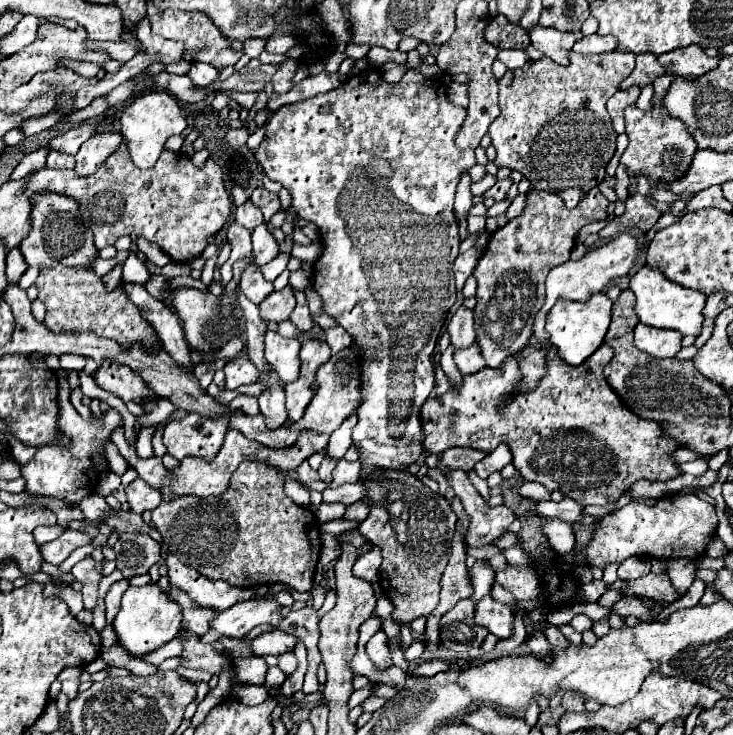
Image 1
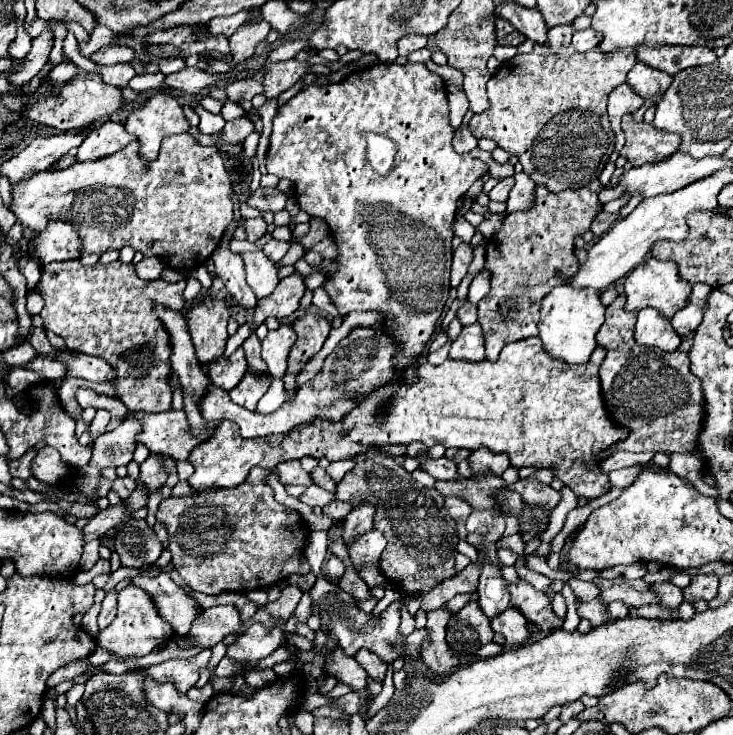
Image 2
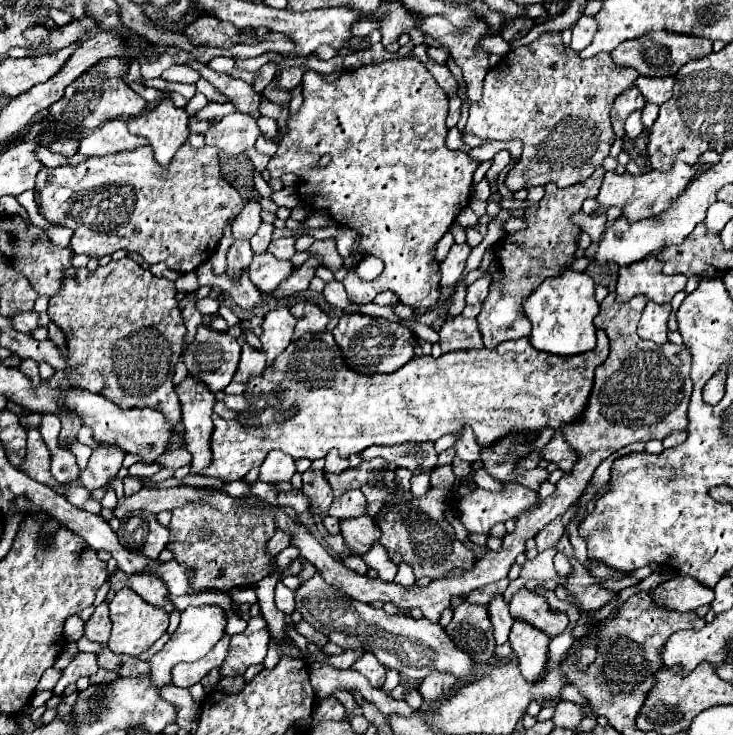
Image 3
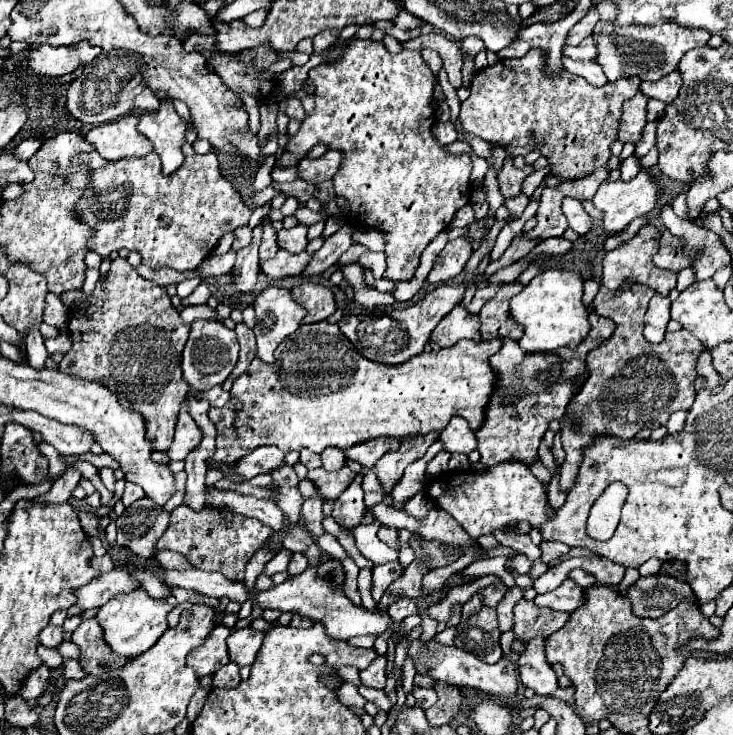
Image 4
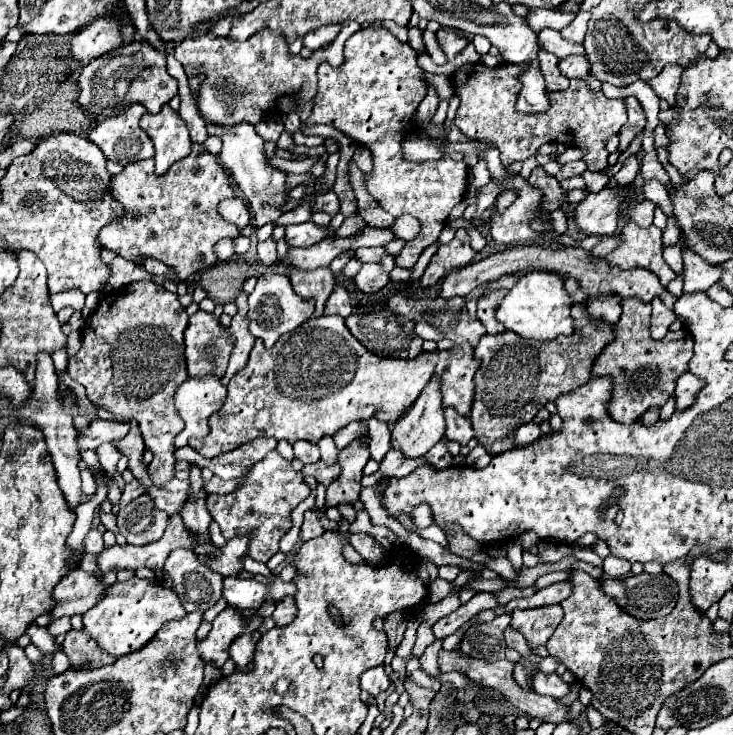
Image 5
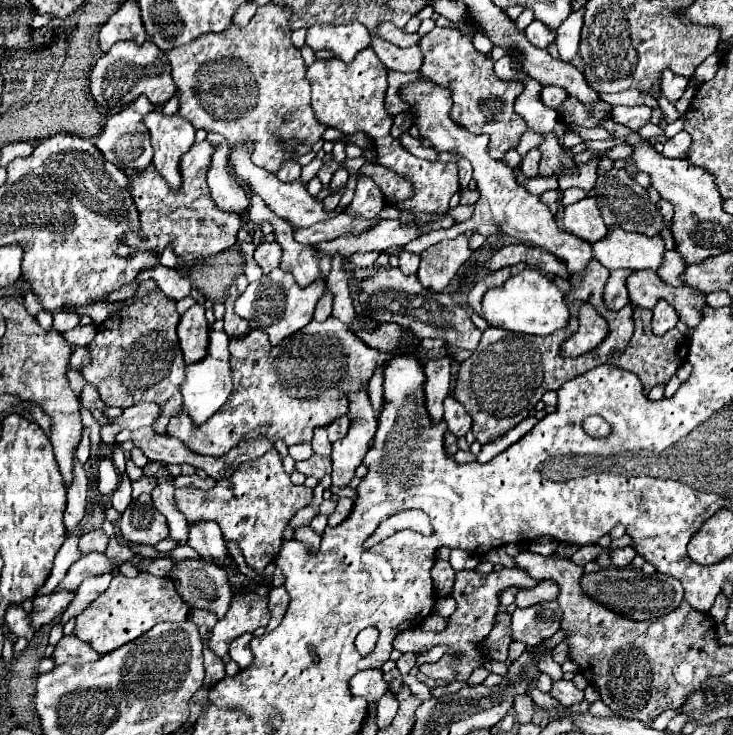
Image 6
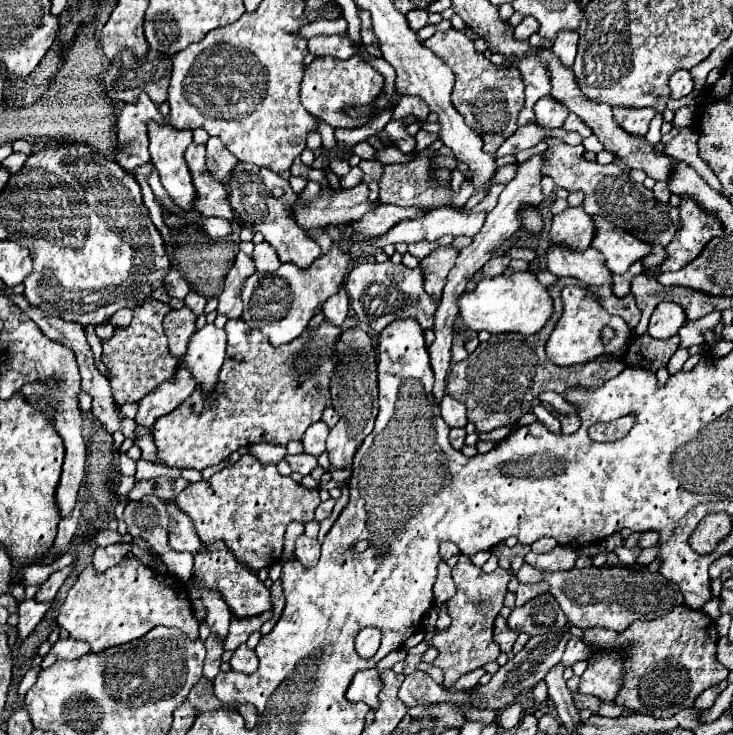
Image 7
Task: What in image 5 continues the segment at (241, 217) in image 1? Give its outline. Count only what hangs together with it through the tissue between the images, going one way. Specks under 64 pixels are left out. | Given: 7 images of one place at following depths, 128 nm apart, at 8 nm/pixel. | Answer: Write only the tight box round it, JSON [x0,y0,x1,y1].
[258,240,276,266]

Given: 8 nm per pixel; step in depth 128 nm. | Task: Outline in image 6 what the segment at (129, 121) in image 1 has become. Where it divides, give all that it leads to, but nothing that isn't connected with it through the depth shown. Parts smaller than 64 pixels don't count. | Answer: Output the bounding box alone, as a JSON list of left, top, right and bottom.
[144,110,194,190]

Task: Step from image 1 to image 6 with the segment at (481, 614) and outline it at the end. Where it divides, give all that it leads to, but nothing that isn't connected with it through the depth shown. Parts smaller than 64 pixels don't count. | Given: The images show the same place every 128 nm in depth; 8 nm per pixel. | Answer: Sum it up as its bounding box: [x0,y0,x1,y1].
[550,680,584,706]

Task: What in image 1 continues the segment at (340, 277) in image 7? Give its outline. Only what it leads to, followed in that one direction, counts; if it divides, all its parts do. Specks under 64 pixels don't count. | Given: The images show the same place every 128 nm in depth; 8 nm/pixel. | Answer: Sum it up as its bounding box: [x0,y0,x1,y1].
[264,332,300,382]

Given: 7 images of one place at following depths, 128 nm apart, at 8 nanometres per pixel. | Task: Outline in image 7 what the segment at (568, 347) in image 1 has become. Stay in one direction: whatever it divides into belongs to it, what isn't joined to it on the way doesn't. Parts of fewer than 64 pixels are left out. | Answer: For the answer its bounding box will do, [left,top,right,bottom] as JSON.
[456,272,552,336]

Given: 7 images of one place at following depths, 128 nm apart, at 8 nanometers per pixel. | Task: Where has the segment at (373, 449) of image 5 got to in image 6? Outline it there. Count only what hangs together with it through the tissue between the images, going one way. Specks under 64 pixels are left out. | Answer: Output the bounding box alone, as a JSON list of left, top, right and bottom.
[368,370,382,416]

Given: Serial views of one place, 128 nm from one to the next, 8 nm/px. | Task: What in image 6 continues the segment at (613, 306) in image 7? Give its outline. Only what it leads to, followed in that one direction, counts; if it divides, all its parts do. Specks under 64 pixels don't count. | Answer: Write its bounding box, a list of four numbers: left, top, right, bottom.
[452,258,636,444]

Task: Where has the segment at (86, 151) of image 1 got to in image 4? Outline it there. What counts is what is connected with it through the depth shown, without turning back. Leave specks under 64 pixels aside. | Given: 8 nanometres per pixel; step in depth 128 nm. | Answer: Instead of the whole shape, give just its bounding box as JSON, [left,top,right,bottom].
[86,114,152,160]

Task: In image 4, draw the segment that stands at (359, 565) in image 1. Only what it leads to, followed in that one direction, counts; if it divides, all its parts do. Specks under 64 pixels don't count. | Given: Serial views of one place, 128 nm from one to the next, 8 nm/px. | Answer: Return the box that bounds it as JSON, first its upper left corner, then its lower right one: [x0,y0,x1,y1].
[332,474,364,526]

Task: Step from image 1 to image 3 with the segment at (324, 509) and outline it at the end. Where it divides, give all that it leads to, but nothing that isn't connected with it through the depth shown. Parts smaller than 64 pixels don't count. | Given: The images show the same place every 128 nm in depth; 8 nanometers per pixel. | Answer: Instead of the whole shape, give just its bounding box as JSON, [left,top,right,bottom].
[330,490,366,518]

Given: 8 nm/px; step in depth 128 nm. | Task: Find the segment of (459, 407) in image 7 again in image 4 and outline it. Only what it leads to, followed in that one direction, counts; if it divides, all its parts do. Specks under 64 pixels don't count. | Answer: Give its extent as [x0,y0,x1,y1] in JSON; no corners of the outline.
[440,416,476,454]

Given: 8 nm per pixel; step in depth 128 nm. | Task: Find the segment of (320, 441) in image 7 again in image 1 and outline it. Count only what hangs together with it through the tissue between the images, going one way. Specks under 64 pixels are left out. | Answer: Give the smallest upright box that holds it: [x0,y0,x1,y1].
[332,460,360,486]

